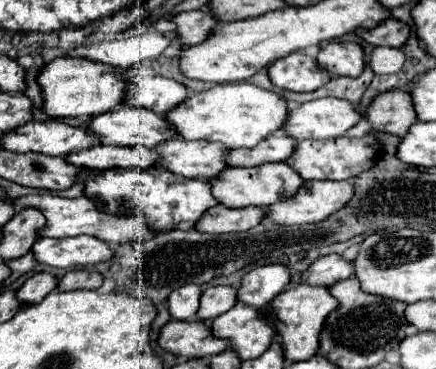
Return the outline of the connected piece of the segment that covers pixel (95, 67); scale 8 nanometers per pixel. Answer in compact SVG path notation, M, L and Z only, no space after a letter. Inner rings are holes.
M54 59L50 63L46 63L40 73L38 73L38 85L42 89L42 113L46 113L48 117L92 117L92 115L100 115L110 111L112 107L120 105L124 95L126 95L126 83L120 79L122 77L122 69L120 67L106 67L100 63L90 63L86 59Z

